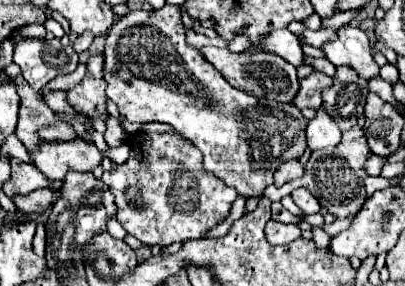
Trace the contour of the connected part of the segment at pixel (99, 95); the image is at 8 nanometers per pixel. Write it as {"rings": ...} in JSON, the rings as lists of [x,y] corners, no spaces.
{"rings":[[[94,55],[86,61],[86,75],[84,79],[66,91],[66,99],[70,105],[78,107],[80,111],[94,117],[96,111],[102,111],[106,119],[106,81],[102,75],[102,55]]]}

